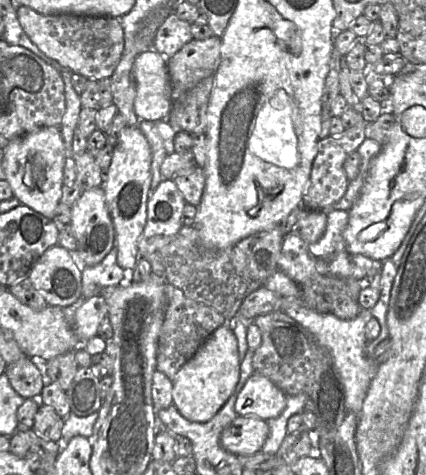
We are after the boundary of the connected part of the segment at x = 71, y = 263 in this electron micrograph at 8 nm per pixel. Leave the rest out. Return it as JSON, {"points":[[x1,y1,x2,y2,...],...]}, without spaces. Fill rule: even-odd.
{"points":[[59,245,39,257,28,278,49,306,67,307,82,295,82,267,69,250]]}

